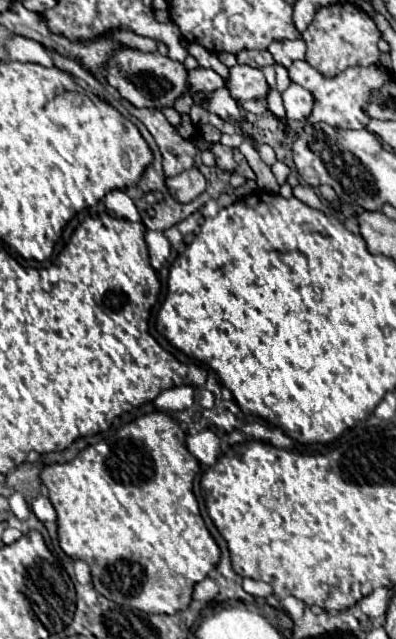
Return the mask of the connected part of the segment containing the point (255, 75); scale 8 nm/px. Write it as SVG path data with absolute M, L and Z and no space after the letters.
M250 65L232 67L230 77L226 81L226 87L236 101L266 99L268 91L270 91L270 85L266 83L262 69L250 67Z

